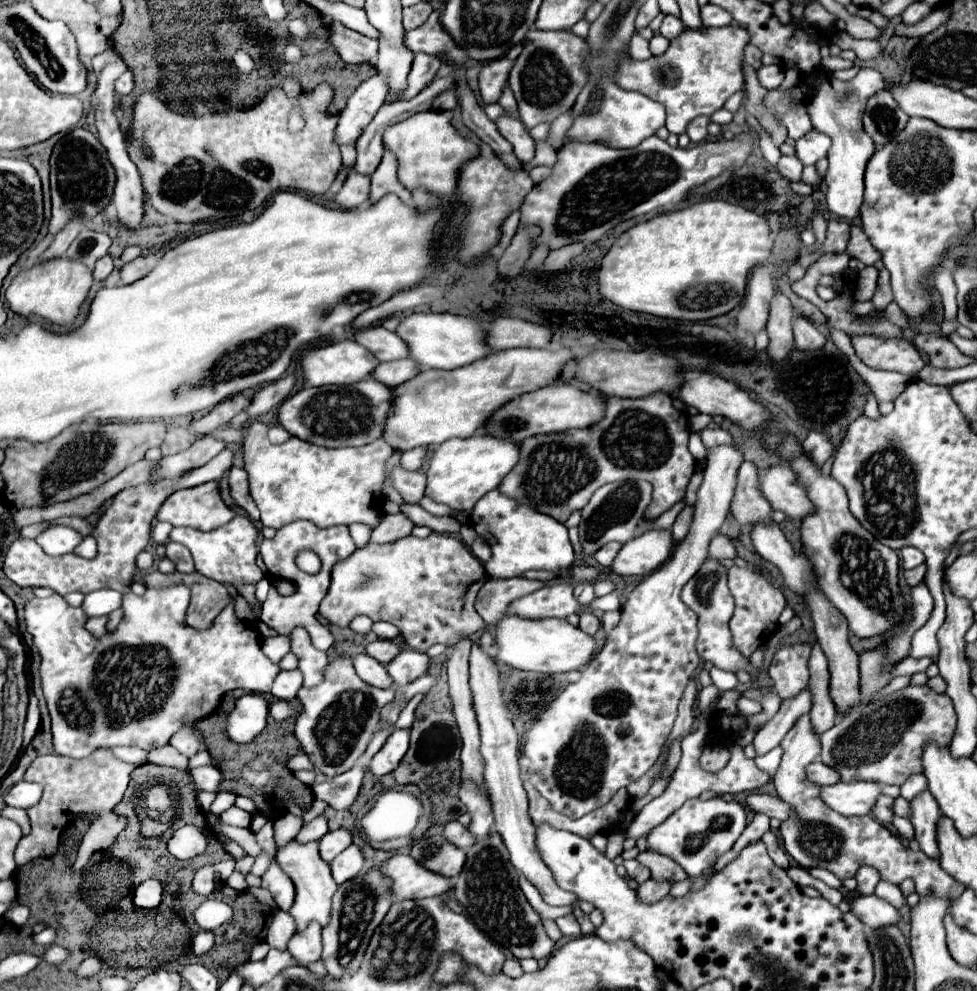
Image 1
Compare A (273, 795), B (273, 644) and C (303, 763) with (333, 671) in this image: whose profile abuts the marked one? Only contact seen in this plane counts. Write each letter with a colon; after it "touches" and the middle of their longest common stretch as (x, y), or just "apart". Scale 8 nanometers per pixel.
A: touches (296, 736)
B: apart
C: touches (310, 759)

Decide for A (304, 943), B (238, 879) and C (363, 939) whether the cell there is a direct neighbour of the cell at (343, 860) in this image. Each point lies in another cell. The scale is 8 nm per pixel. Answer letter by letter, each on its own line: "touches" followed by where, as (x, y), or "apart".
A: apart
B: apart
C: touches (352, 879)

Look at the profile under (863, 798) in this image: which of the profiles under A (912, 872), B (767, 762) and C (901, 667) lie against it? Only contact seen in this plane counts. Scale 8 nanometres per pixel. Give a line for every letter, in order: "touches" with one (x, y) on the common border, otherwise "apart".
A: touches (838, 811)
B: apart
C: apart

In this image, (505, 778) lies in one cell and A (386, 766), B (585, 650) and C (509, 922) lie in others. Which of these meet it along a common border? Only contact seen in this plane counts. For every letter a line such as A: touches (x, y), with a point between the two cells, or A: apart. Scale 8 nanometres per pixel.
A: apart
B: touches (497, 659)
C: touches (507, 850)

